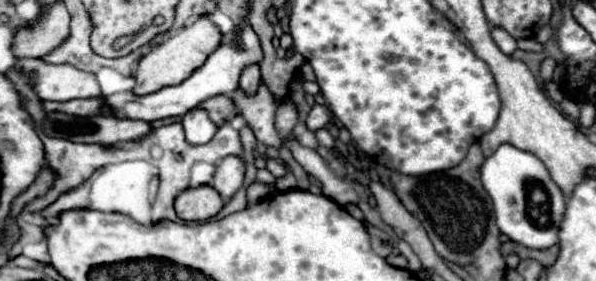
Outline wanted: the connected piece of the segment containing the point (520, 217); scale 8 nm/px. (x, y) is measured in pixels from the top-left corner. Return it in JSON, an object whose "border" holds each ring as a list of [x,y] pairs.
{"border":[[[504,143],[480,165],[480,179],[494,203],[500,233],[530,249],[548,249],[558,243],[558,225],[566,209],[566,199],[536,155]]]}

